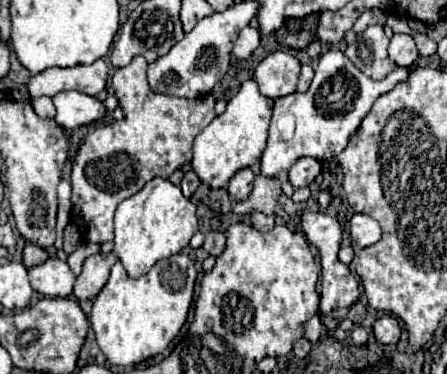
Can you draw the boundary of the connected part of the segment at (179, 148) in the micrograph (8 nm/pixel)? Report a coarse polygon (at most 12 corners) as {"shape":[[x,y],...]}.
{"shape":[[145,57],[113,75],[121,121],[71,161],[71,223],[113,241],[117,205],[191,161],[213,93],[153,93]]}

